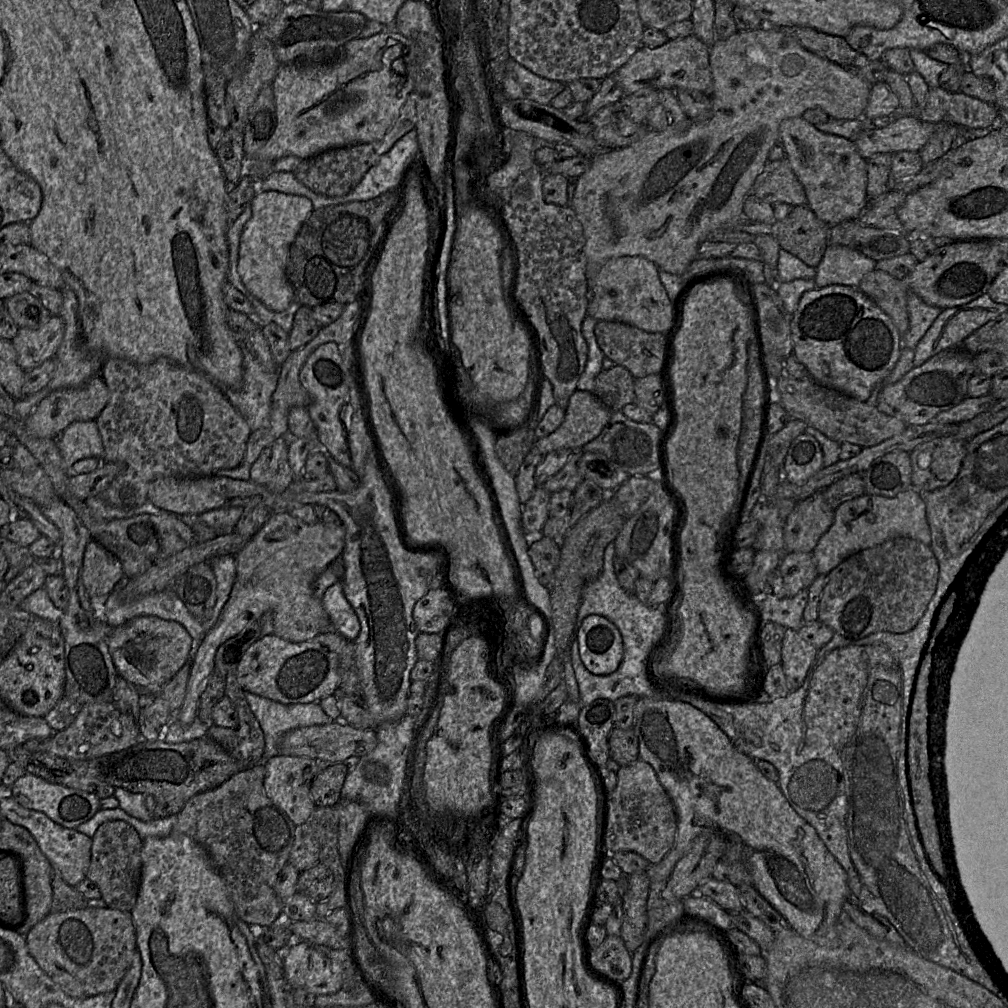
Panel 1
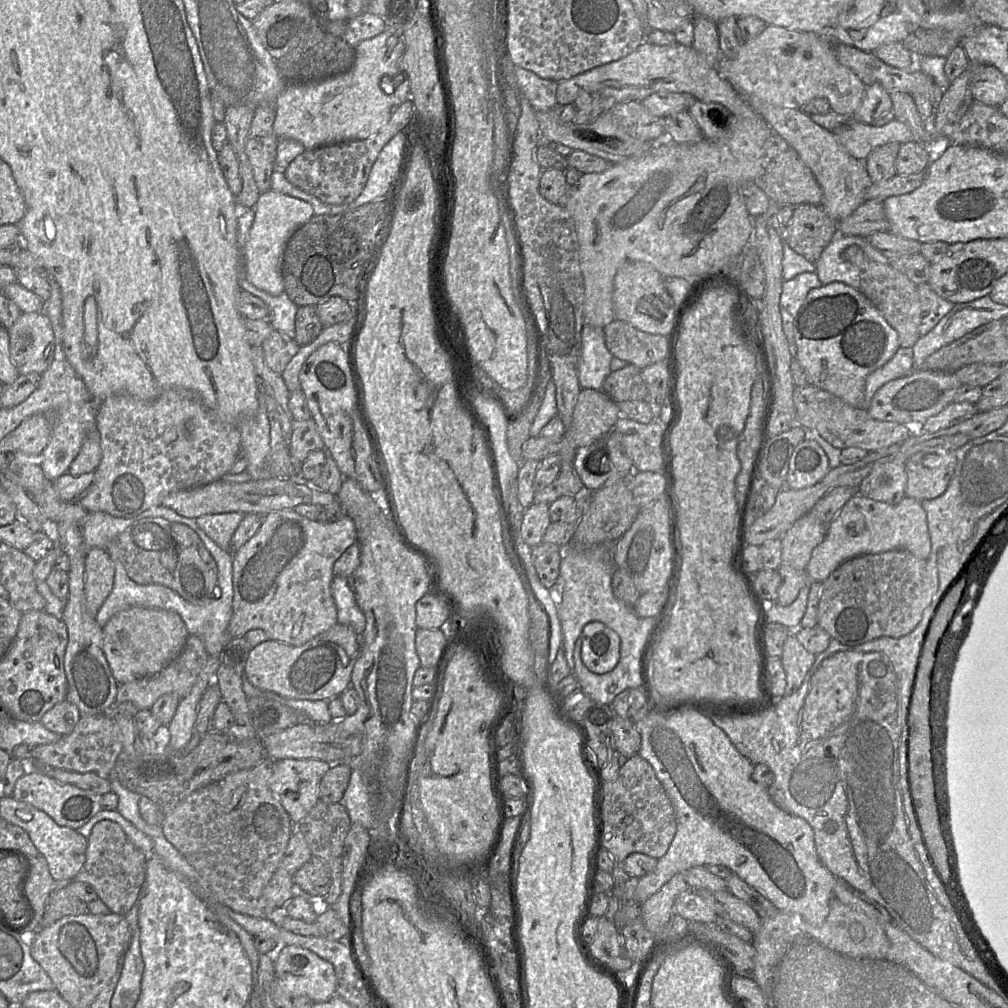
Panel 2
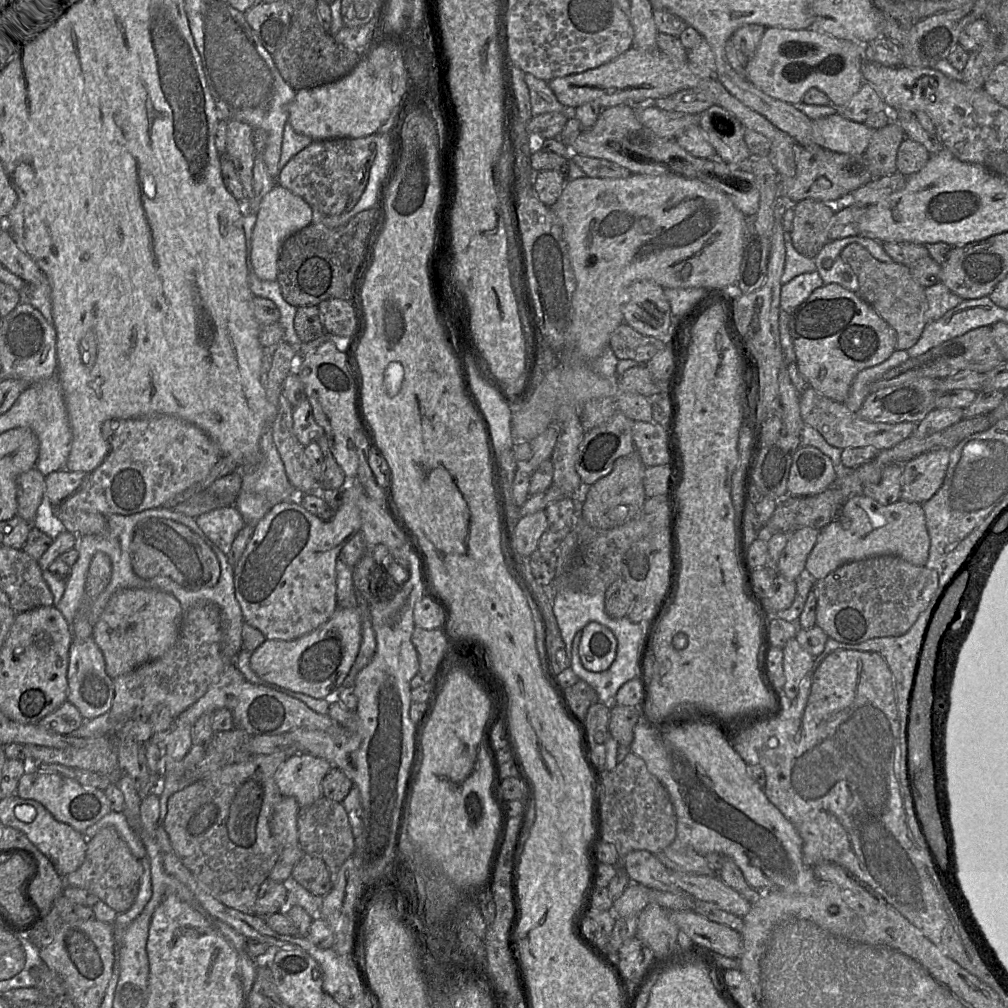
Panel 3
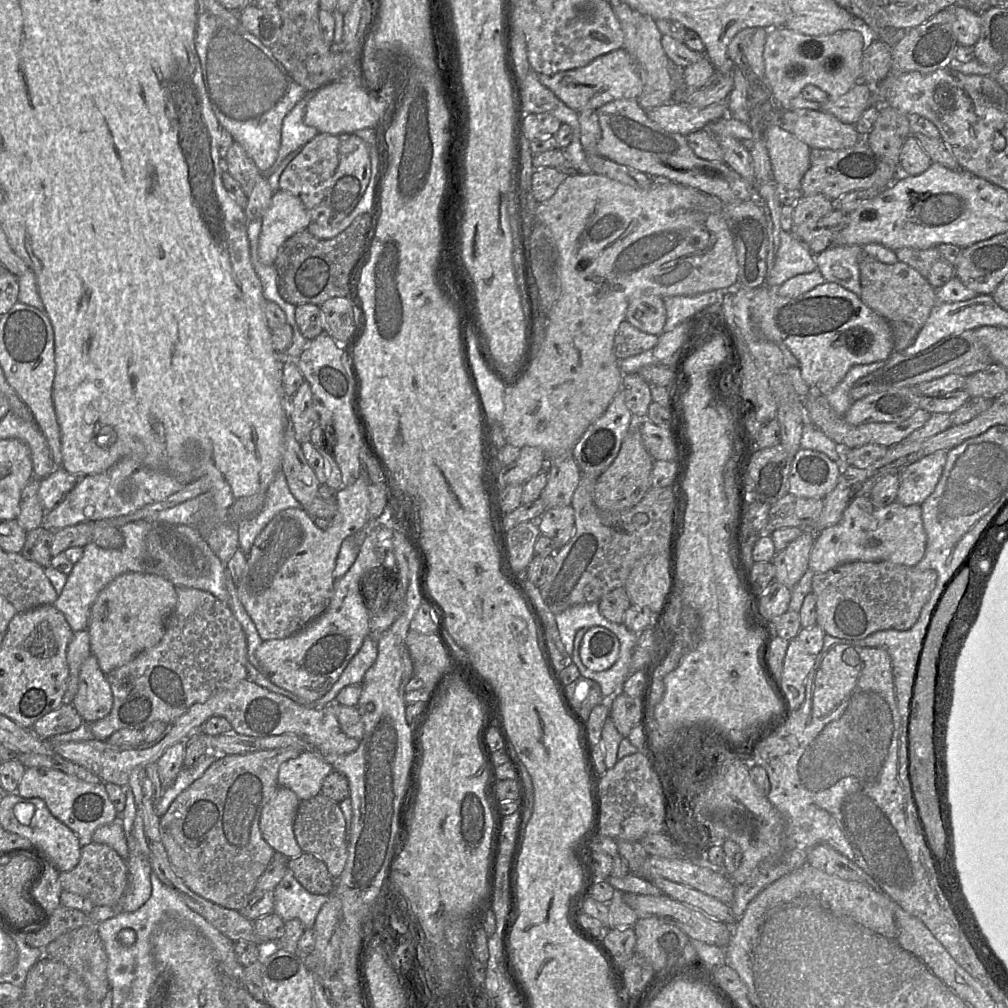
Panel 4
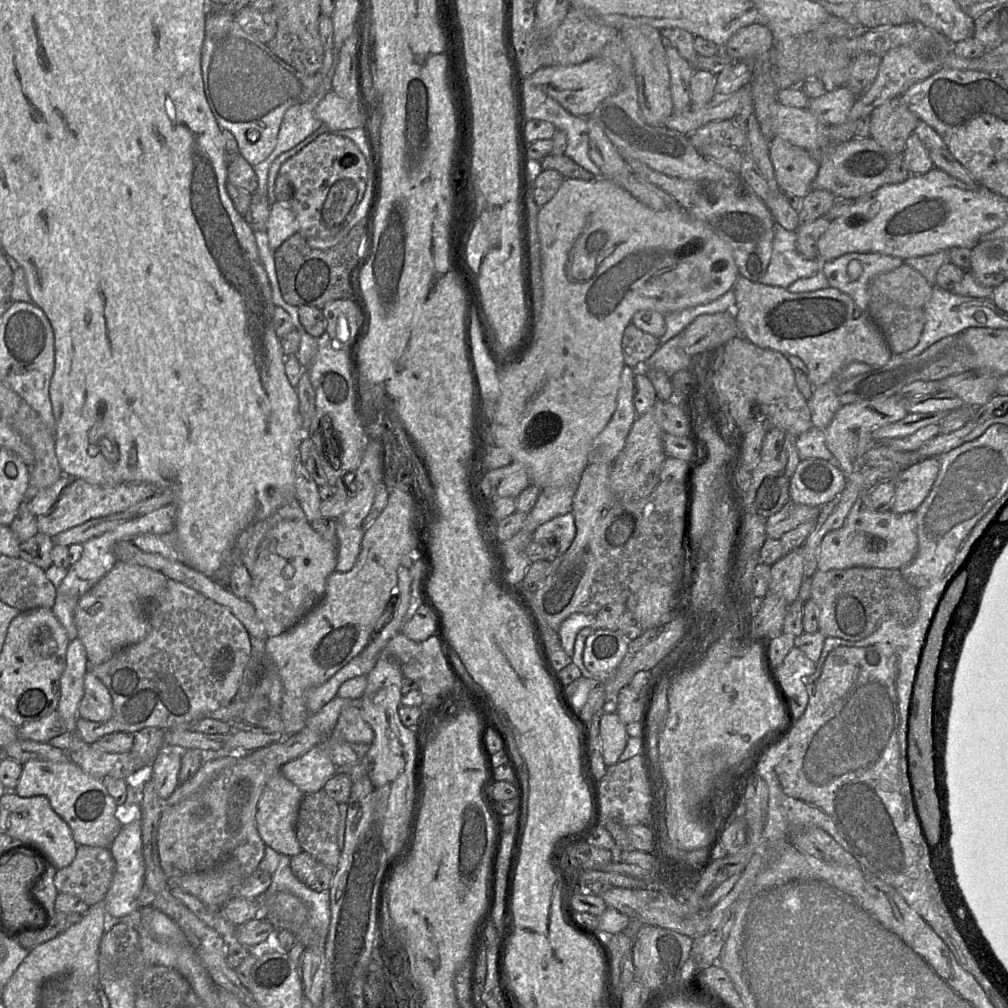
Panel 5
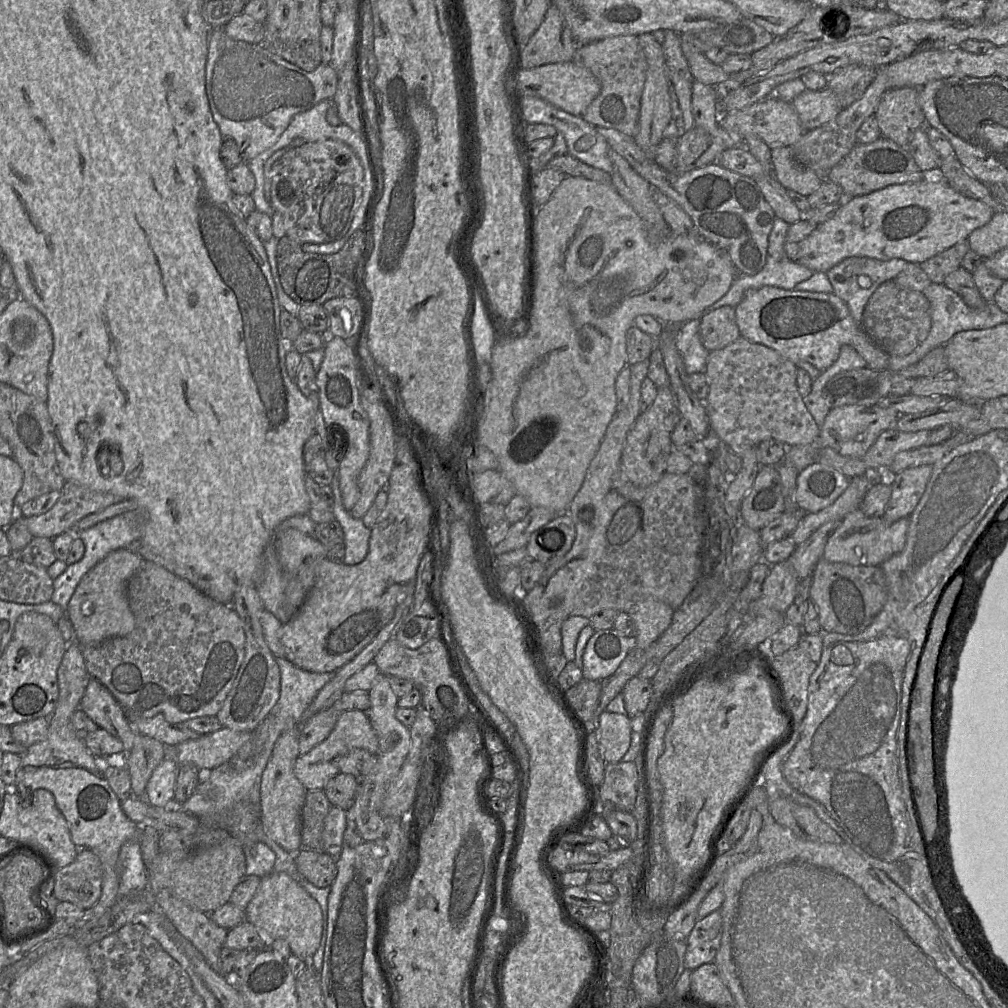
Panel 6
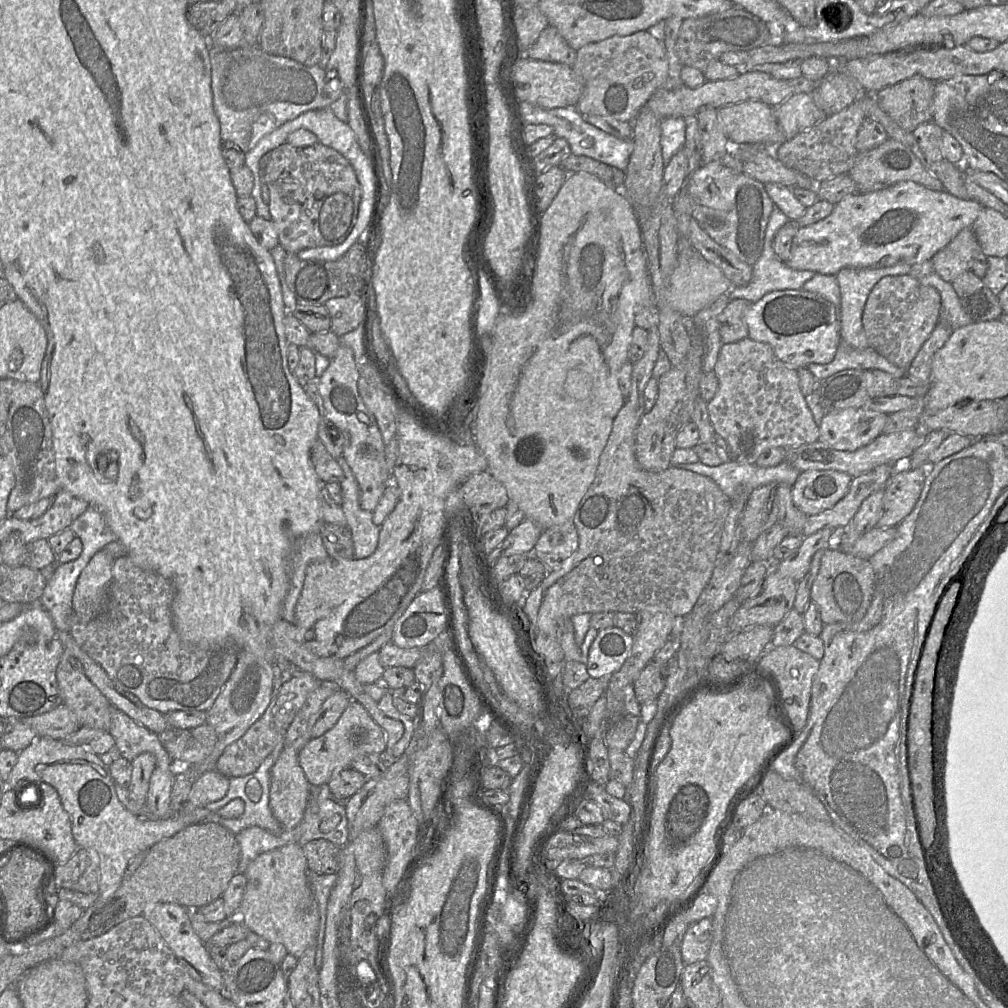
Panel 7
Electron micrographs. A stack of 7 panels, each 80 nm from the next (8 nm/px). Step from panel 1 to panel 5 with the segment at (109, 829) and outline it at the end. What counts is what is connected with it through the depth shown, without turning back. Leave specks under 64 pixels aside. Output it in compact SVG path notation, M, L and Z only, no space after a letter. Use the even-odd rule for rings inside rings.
M78 845L73 862L57 870L54 885L58 892L78 897L89 906L105 899L115 872L115 860L108 848Z

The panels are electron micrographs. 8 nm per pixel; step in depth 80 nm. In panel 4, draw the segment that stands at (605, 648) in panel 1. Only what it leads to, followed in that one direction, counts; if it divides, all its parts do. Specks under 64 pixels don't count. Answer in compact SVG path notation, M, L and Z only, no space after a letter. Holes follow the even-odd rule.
M593 626L586 631L580 647L580 656L589 670L607 670L617 661L619 653L620 641L612 631L602 626Z

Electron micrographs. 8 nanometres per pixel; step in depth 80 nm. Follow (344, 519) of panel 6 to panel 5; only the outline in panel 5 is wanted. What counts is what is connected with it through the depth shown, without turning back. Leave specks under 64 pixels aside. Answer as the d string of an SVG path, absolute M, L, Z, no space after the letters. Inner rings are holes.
M339 519L333 520L336 522L338 539L336 571L348 572L357 561L365 531L362 528L348 528Z

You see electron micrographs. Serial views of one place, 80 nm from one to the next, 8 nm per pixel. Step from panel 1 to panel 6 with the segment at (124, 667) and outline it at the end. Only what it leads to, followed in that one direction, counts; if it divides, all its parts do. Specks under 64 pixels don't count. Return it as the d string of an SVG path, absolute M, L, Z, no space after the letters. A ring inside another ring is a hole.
M118 549L111 551L83 575L66 610L74 630L75 641L80 646L97 645L106 639L124 636L133 630L135 619L128 604L126 585L143 566L143 560L136 551Z

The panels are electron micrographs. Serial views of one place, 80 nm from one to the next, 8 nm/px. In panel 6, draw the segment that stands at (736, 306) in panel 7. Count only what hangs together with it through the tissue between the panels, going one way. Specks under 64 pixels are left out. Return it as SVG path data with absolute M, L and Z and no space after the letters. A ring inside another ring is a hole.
M722 306L704 314L700 319L699 334L703 346L709 352L736 341L741 334L736 322L735 307Z

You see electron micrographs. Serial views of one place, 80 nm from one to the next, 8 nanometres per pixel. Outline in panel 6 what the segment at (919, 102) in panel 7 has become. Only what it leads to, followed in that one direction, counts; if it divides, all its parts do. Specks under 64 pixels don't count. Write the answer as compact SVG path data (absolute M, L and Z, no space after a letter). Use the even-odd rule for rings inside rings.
M910 86L884 93L874 113L882 137L907 147L913 132L926 123L918 94L919 88Z

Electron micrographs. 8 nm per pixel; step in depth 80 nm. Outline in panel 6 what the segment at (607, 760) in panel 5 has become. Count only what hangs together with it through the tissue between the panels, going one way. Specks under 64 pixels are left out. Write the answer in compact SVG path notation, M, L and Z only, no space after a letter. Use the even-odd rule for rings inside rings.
M604 711L597 719L597 729L606 764L620 762L630 746L631 718Z

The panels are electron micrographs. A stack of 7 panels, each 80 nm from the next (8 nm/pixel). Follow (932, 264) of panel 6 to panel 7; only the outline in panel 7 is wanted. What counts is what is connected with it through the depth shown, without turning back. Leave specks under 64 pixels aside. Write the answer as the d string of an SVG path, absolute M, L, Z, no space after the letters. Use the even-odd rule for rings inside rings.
M972 226L964 228L932 257L933 272L951 283L960 274L969 271L971 262L979 253L982 253L981 247Z

